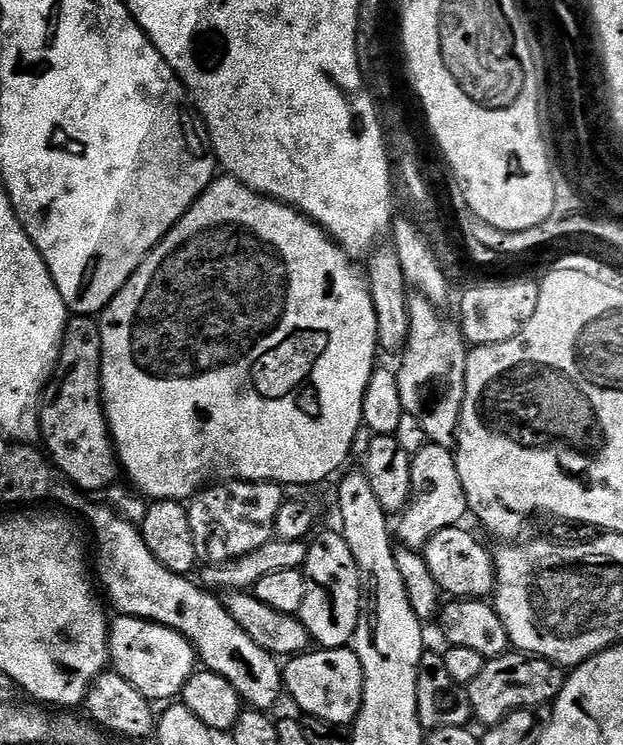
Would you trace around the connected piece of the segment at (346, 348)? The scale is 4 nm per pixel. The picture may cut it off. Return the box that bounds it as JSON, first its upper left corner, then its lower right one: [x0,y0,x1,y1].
[98,180,378,502]

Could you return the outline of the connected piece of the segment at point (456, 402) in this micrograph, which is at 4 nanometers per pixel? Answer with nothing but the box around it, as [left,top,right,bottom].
[395,295,470,449]

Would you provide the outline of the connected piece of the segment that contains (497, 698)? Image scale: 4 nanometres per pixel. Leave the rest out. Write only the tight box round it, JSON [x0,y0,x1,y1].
[466,650,565,726]

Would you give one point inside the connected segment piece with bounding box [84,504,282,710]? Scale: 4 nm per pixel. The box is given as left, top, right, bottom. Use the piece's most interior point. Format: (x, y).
(138, 585)

